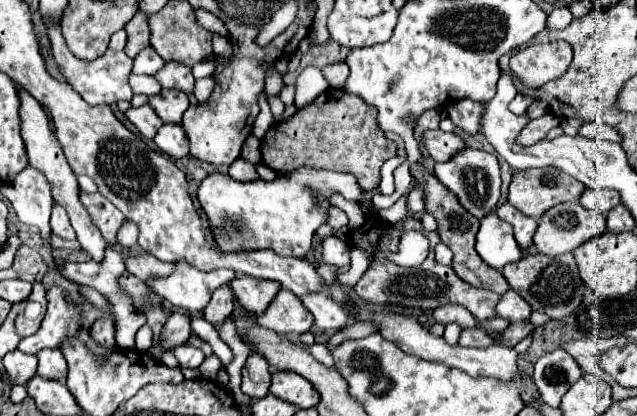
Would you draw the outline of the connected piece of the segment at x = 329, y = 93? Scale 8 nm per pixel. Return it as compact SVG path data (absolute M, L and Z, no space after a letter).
M326 90L310 106L298 110L292 118L284 122L276 122L262 140L262 162L266 162L266 166L272 168L274 172L288 174L300 166L324 168L324 170L334 170L334 172L350 172L358 178L360 186L368 192L378 188L380 168L392 156L396 156L396 142L388 140L386 134L378 128L376 110L368 106L366 102L362 102L362 98L354 94L346 94L344 90Z

